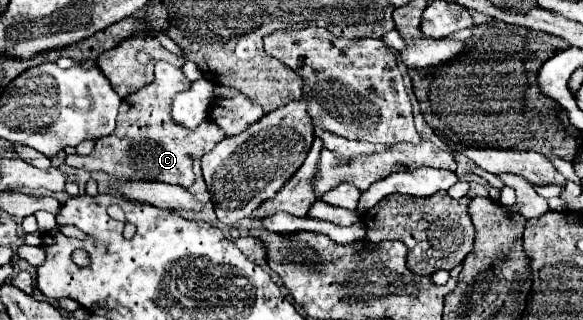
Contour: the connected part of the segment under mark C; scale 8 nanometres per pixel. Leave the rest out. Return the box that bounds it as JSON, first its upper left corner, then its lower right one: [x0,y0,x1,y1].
[66,62,224,188]

